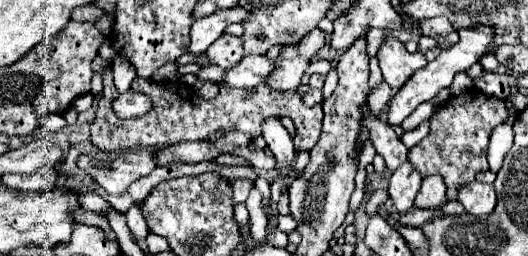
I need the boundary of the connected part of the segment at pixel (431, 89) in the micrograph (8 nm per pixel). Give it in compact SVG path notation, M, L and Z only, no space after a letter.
M481 26L481 28L467 28L467 30L459 30L459 42L455 46L451 46L449 50L443 50L437 60L429 62L421 72L415 72L411 78L409 78L409 84L405 84L405 88L401 88L387 104L387 124L391 126L399 126L419 104L423 102L429 102L441 88L447 88L451 82L453 82L453 76L457 72L465 72L469 70L479 58L481 54L489 48L493 40L493 30L487 28L487 26Z

